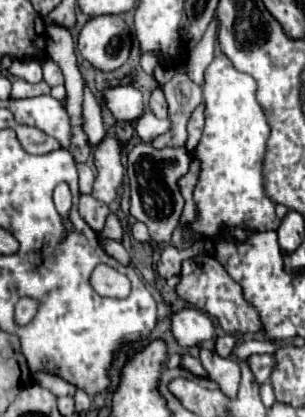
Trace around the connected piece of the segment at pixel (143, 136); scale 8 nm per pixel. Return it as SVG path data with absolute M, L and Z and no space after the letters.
M146 110L146 114L136 124L136 134L144 144L150 144L154 138L170 132L170 128L172 128L172 122L162 122L150 110Z

